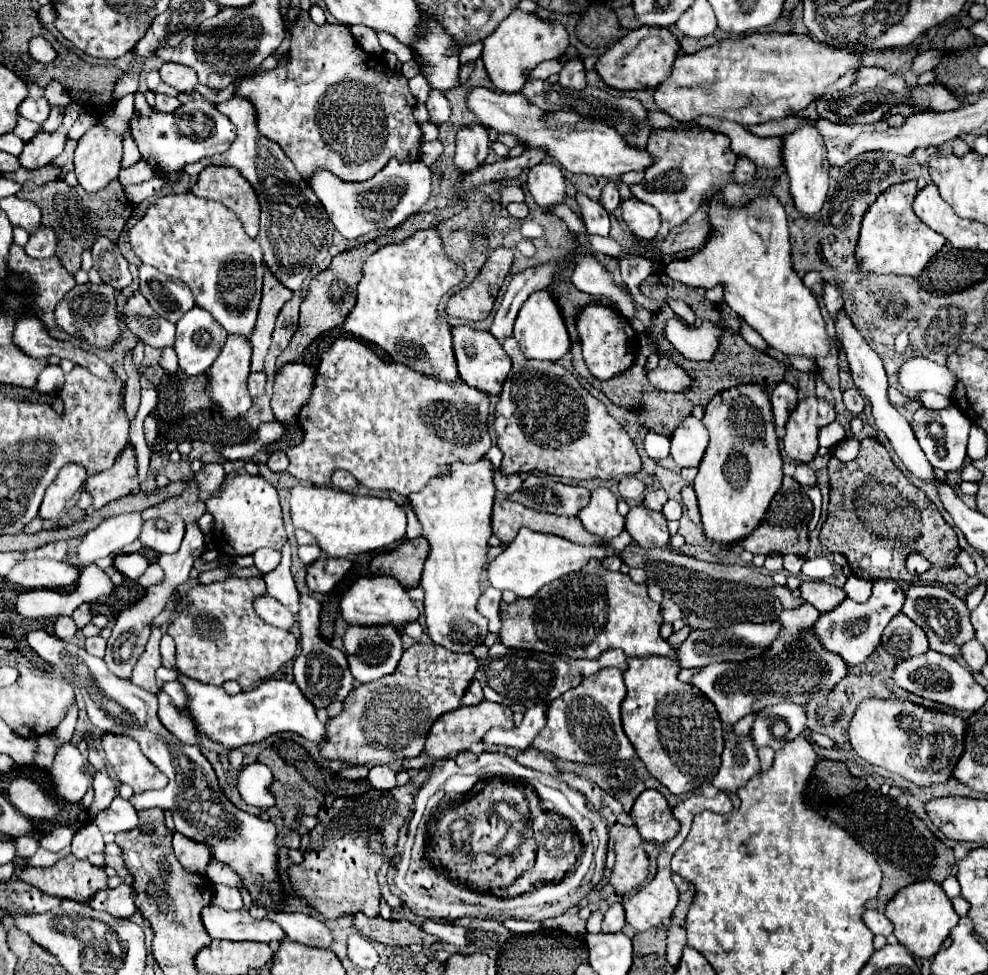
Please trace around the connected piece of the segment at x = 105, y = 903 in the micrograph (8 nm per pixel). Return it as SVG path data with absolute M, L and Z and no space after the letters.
M119 884L115 890L99 890L87 904L95 910L109 912L115 918L131 918L137 910L133 902L133 888L129 884Z

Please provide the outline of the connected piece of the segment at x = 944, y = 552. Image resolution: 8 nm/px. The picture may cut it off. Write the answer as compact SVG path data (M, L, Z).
M877 438L861 440L859 458L851 462L841 462L831 456L829 480L831 502L827 522L821 530L821 544L833 554L843 554L855 576L865 580L887 578L911 582L905 558L911 552L921 552L931 562L931 570L915 580L921 578L921 582L931 584L963 584L967 580L961 568L953 568L955 552L959 550L955 530L943 520L925 492L903 476Z

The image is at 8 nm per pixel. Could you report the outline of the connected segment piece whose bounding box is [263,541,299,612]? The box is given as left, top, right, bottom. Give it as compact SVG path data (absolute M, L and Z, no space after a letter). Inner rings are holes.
M288 541L285 542L281 549L281 564L263 576L265 584L267 584L267 592L271 592L271 596L279 602L283 602L291 612L299 610L299 592L295 588L293 576L289 572L289 564L291 564L291 547Z

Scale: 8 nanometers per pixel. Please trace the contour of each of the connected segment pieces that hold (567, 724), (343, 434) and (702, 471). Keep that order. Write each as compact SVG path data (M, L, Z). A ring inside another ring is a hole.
M603 668L603 672L587 676L579 688L571 688L571 692L565 692L559 700L547 704L547 724L531 742L531 748L579 764L605 764L633 758L635 750L623 732L619 716L625 692L623 672L619 668Z
M339 338L333 342L333 346L323 354L319 370L317 370L317 378L315 378L315 386L311 392L309 402L301 408L299 412L299 424L303 428L303 442L291 450L287 450L287 458L289 458L289 468L287 472L299 480L311 482L315 486L329 486L331 484L331 476L335 470L347 470L351 472L357 482L369 490L375 492L399 492L409 496L411 492L419 492L419 488L425 488L427 482L435 476L441 476L445 472L445 468L453 462L477 462L483 458L483 454L491 448L491 440L487 434L487 414L489 414L489 398L487 394L479 392L477 388L471 388L467 384L447 384L443 380L435 380L431 376L419 374L415 370L411 370L409 366L405 366L403 362L383 362L373 350L369 350L363 342L355 340L355 338Z
M743 384L719 392L707 404L703 424L711 434L711 442L693 482L703 532L707 540L731 546L757 528L775 492L781 488L781 454L769 396L763 386L755 384Z

